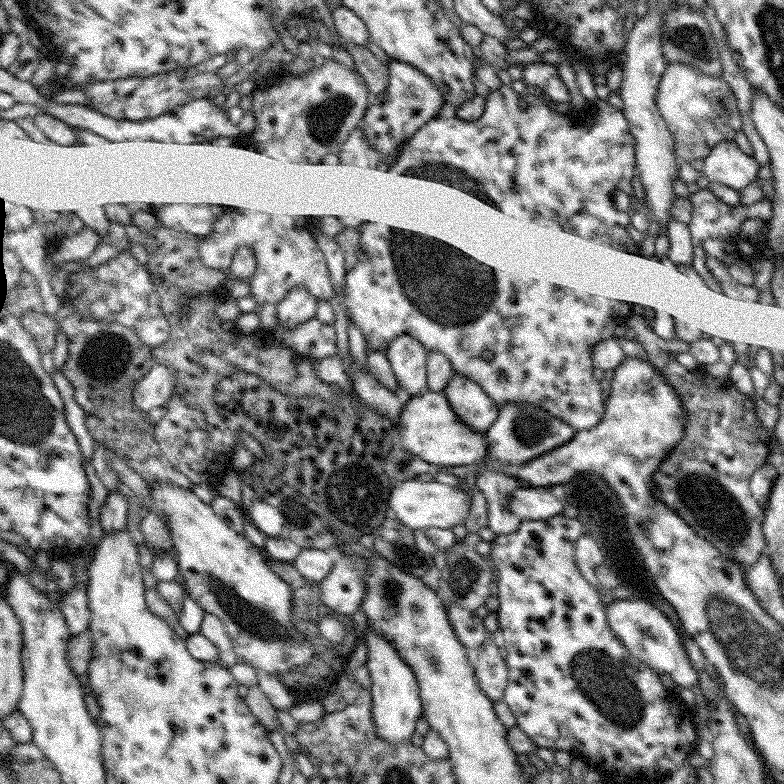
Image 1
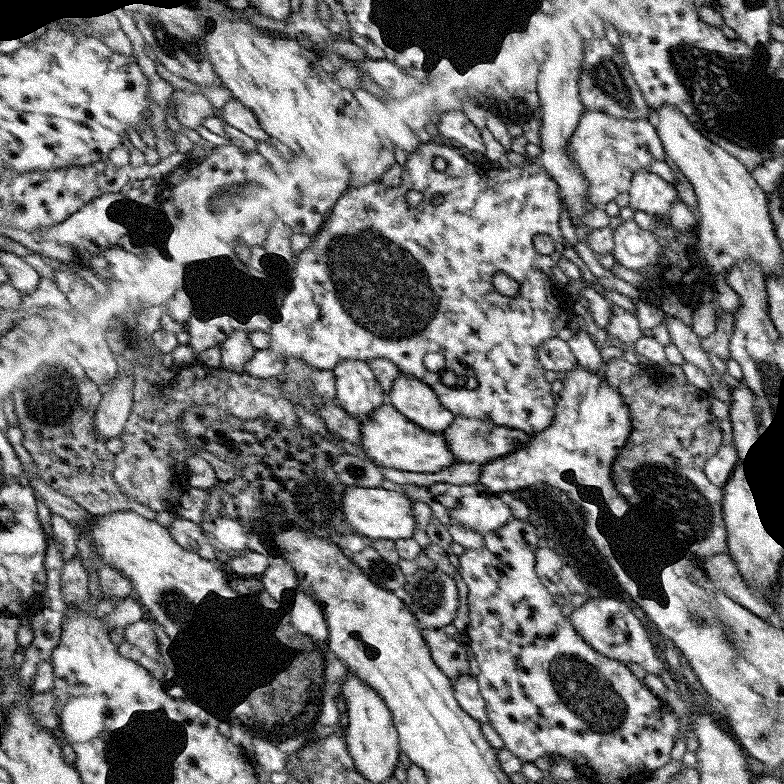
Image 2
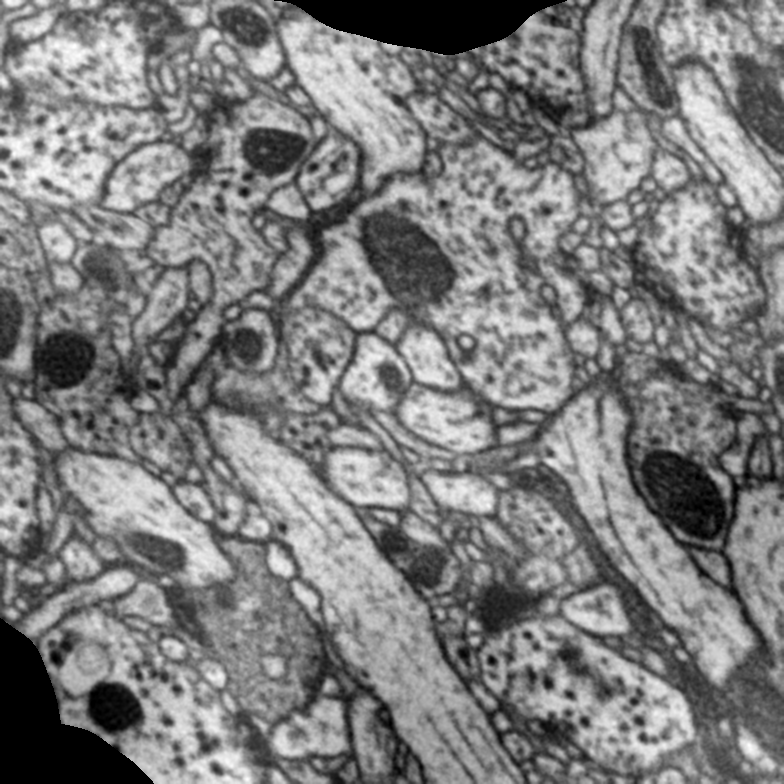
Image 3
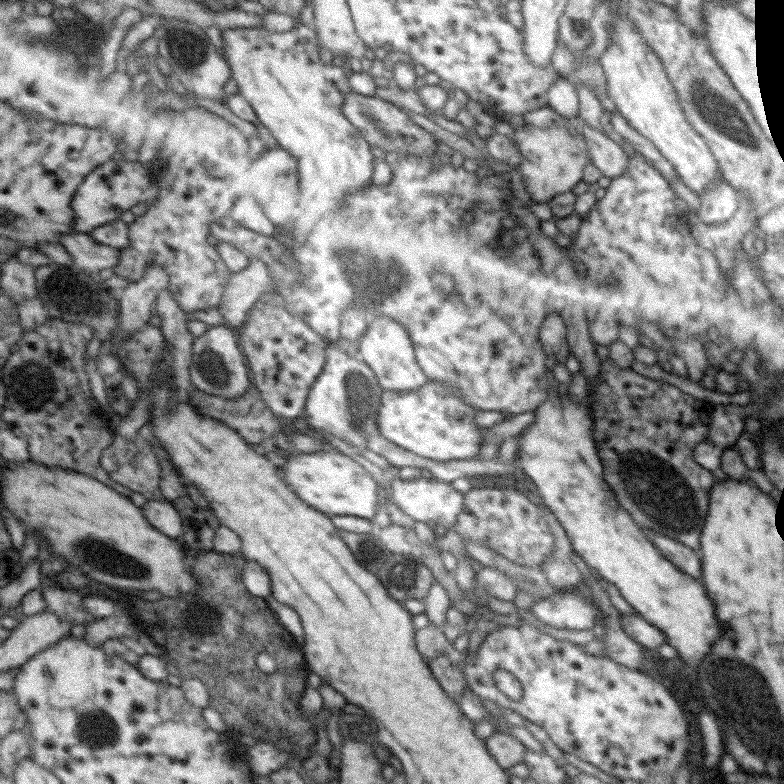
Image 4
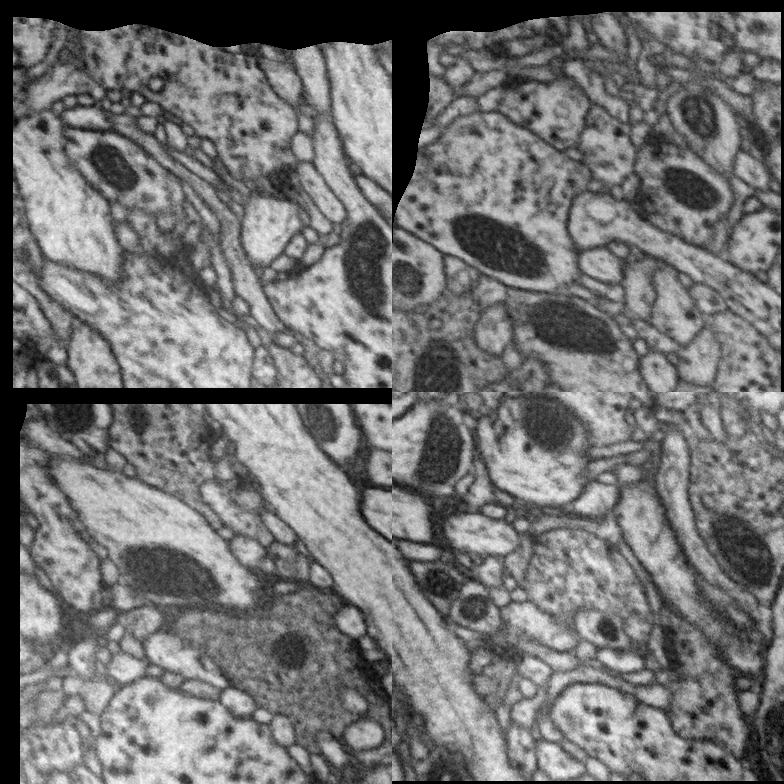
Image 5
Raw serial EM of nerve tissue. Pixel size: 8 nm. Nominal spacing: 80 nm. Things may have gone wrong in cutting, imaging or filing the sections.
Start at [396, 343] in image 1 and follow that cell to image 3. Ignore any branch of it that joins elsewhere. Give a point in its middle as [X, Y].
[378, 378]

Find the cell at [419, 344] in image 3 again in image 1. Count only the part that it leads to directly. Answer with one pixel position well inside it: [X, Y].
[472, 405]

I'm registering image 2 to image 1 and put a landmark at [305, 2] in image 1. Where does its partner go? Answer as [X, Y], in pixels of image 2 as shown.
[198, 96]

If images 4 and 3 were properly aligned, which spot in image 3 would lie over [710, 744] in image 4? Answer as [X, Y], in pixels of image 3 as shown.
[726, 752]

